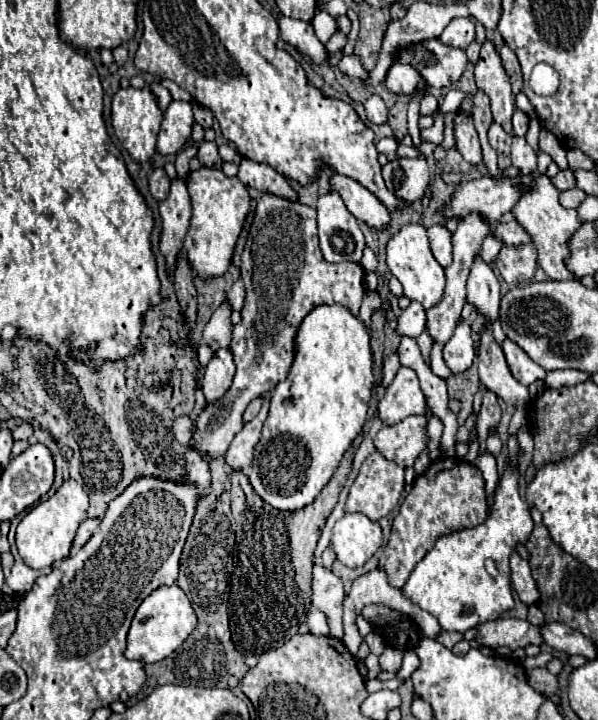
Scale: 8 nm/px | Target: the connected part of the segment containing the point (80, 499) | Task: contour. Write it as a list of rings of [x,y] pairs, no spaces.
[[[67,479],[53,497],[33,507],[19,521],[17,535],[15,535],[17,549],[25,565],[29,565],[31,569],[43,569],[43,567],[53,565],[55,561],[63,561],[69,555],[79,523],[87,519],[87,505],[89,501],[87,501],[87,493],[83,491],[83,487],[79,487],[73,479]]]

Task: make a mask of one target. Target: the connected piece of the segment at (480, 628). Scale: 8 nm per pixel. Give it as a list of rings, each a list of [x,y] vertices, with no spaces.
[[[505,617],[505,619],[495,619],[495,621],[487,621],[483,625],[477,625],[477,635],[475,641],[487,647],[509,647],[509,649],[519,649],[519,647],[527,647],[529,643],[535,645],[543,645],[539,627],[531,625],[529,621],[521,621],[521,619],[513,619],[513,617]]]

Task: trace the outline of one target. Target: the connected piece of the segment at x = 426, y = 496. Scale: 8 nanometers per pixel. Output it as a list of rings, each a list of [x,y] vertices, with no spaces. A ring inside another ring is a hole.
[[[439,457],[437,461],[433,461],[427,471],[415,479],[413,489],[401,503],[399,515],[393,519],[391,537],[379,561],[379,565],[387,571],[389,583],[393,587],[403,587],[411,569],[415,569],[425,553],[435,545],[439,535],[463,527],[475,527],[483,523],[485,517],[487,495],[481,471],[475,465],[461,459],[457,461],[453,457]]]

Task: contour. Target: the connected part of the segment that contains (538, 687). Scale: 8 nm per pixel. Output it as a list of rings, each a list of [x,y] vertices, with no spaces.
[[[537,667],[537,669],[529,671],[529,673],[527,673],[527,677],[529,677],[531,687],[533,687],[535,691],[539,691],[539,693],[553,695],[553,693],[557,693],[557,689],[559,689],[557,675],[549,673],[549,671],[547,671],[547,667]]]

